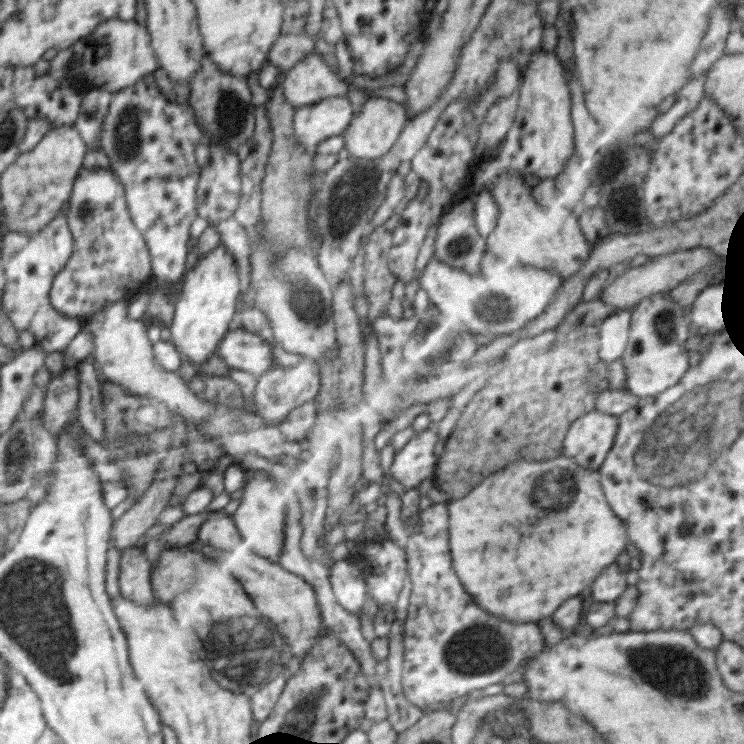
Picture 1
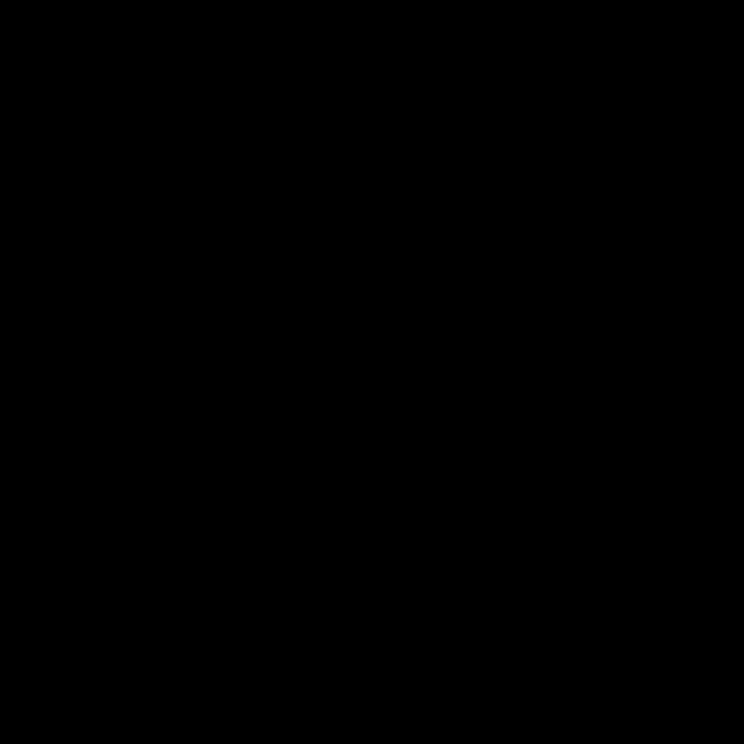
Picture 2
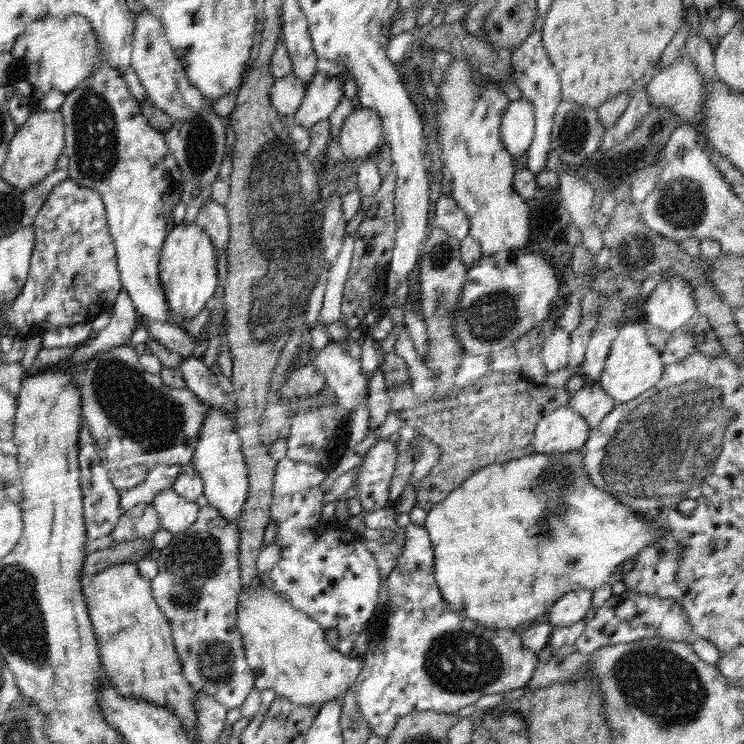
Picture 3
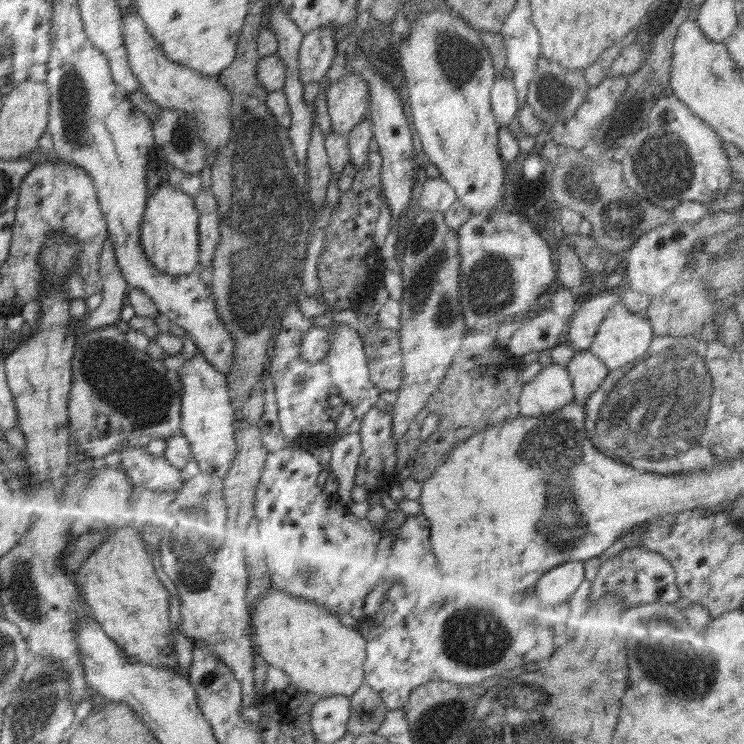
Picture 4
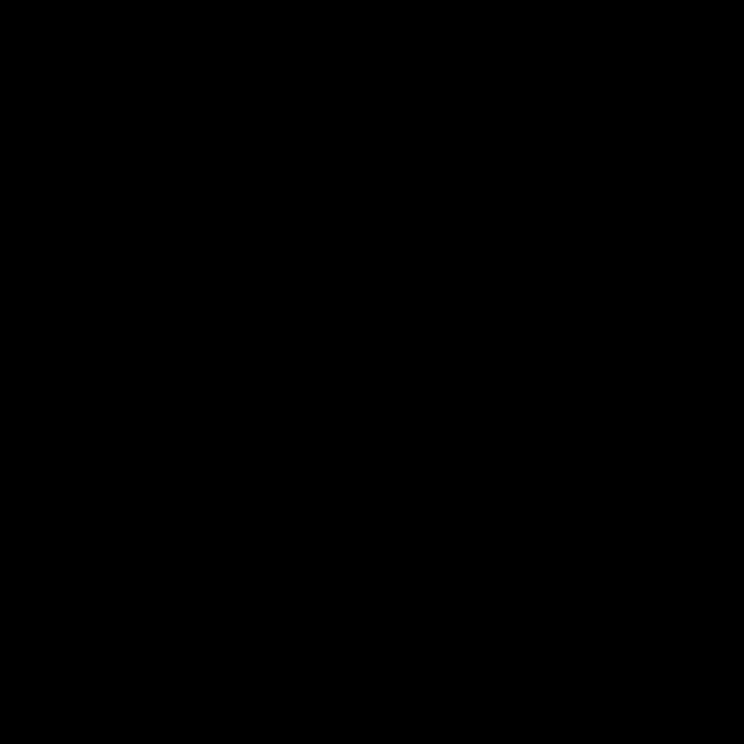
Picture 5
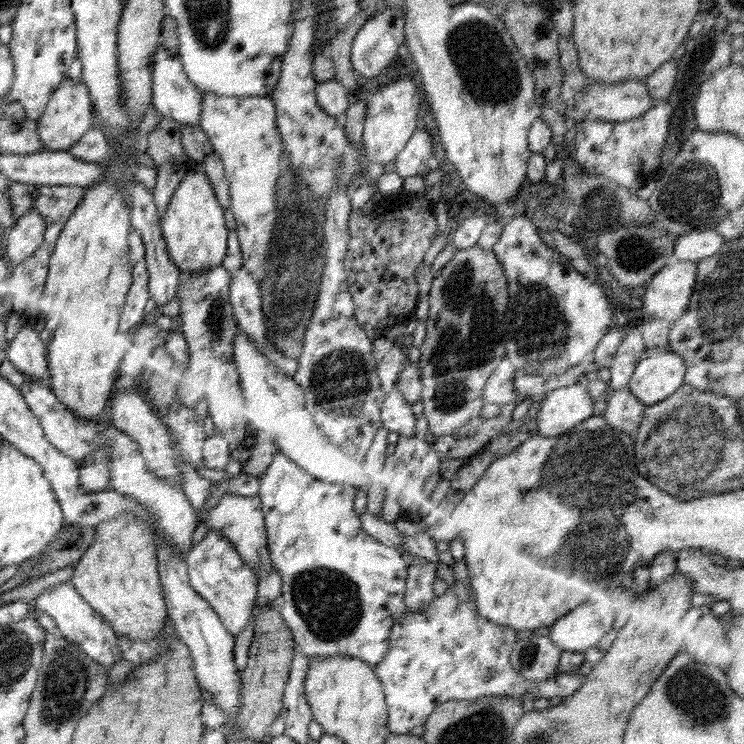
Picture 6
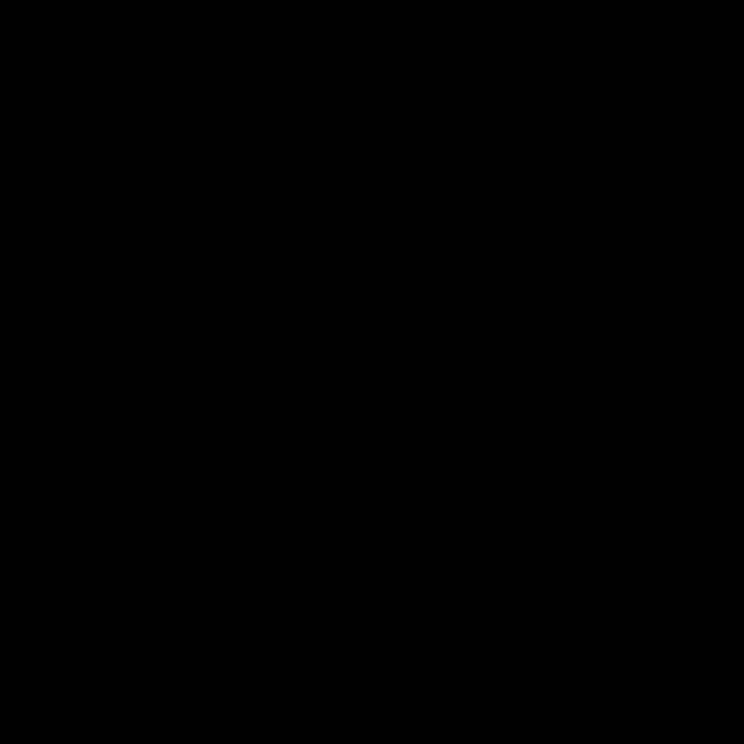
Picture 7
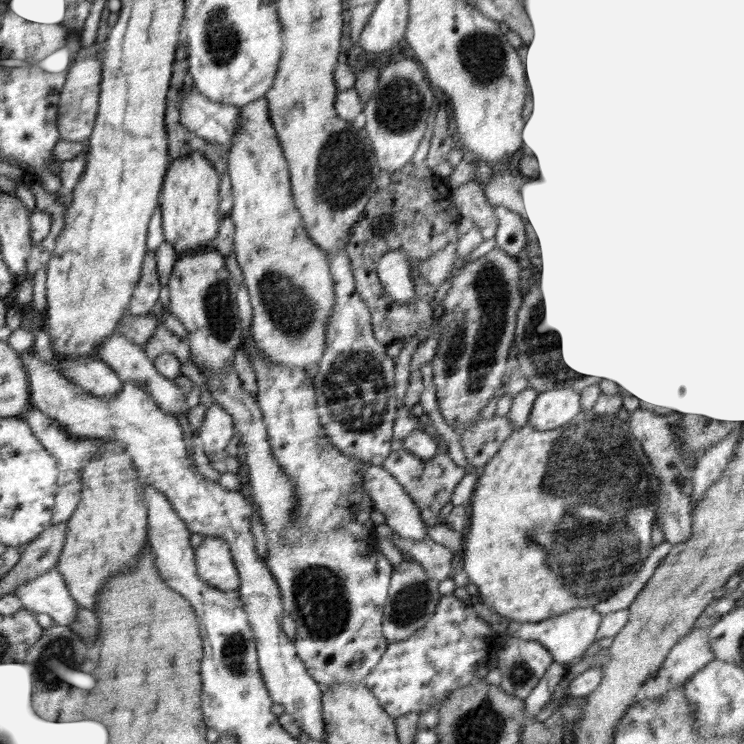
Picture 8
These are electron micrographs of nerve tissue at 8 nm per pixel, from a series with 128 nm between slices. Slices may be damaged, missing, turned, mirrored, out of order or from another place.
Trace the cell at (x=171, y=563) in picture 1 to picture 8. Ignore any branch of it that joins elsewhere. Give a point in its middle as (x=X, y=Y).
(x=359, y=732)

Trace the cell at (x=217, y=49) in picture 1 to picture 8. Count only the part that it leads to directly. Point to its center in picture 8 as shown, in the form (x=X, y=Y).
(x=233, y=41)

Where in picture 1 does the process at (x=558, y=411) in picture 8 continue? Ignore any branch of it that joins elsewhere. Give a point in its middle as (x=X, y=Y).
(x=589, y=440)

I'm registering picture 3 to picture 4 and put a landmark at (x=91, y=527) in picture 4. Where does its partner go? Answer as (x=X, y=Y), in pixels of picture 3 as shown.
(x=84, y=550)

